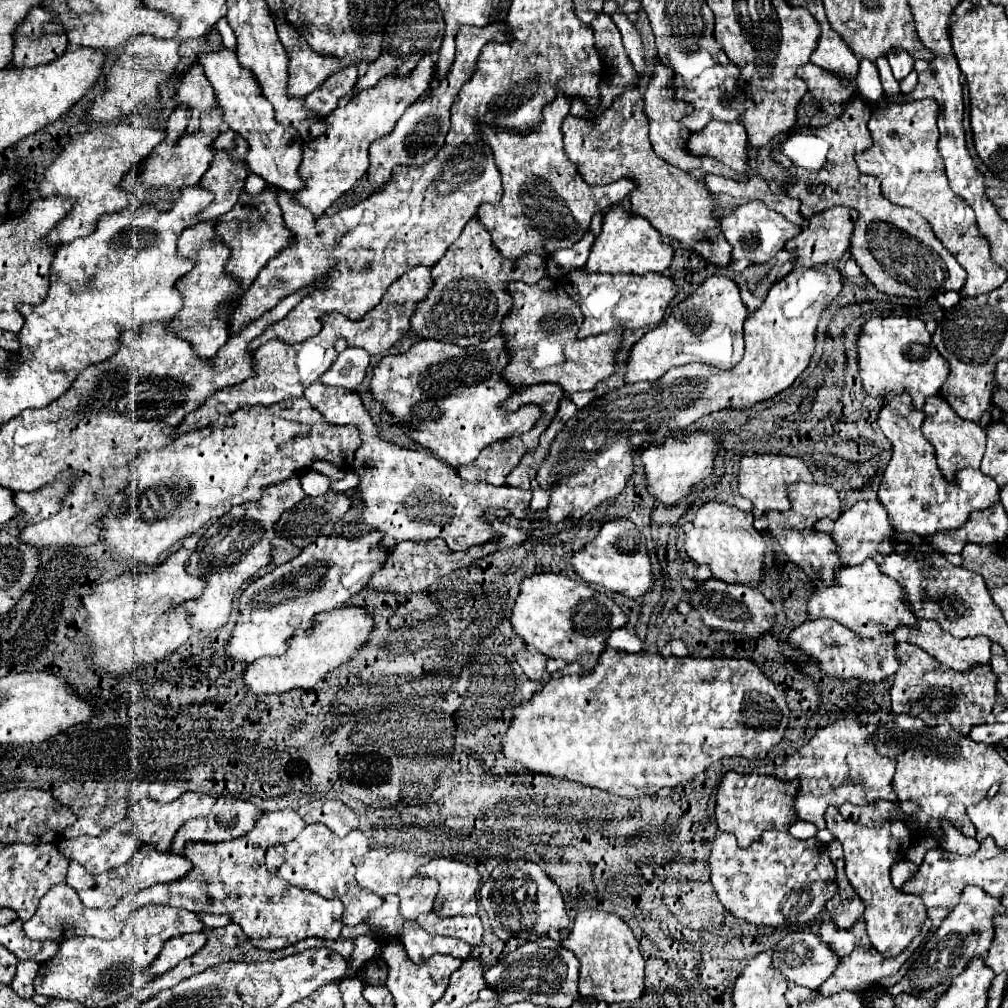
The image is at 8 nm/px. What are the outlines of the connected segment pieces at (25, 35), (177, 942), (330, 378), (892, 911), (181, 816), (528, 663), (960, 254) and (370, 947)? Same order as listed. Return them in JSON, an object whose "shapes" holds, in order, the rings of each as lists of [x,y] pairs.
{"shapes":[[[[35,6],[29,10],[23,22],[13,32],[15,46],[13,46],[13,62],[15,68],[35,68],[39,64],[49,64],[55,58],[65,54],[67,36],[65,34],[43,34],[41,24],[53,22],[53,16]]],[[[209,930],[171,938],[171,942],[163,944],[163,950],[161,950],[159,958],[155,958],[155,962],[147,968],[147,974],[161,976],[163,972],[175,968],[177,962],[181,962],[181,960],[189,958],[191,954],[195,954],[197,950],[201,950],[205,940],[207,940],[207,936],[209,936]]],[[[347,348],[337,356],[337,360],[331,364],[331,370],[319,378],[319,382],[325,382],[325,386],[343,386],[349,390],[357,390],[357,386],[363,382],[365,372],[369,366],[369,354],[359,348]]],[[[837,806],[827,808],[825,820],[827,820],[829,832],[843,844],[845,864],[849,864],[847,878],[865,904],[863,918],[867,924],[869,940],[885,958],[895,958],[897,954],[901,954],[901,950],[909,946],[909,942],[917,936],[917,932],[923,928],[927,920],[921,898],[903,894],[901,890],[893,888],[891,878],[889,878],[891,864],[905,858],[909,844],[911,844],[911,836],[907,836],[907,830],[899,820],[887,822],[881,828],[865,828],[865,826],[845,820],[839,814]]],[[[185,792],[181,798],[169,804],[149,800],[149,804],[141,806],[141,810],[135,814],[133,834],[165,852],[179,826],[183,826],[183,822],[191,818],[207,816],[213,804],[215,798],[201,792]]],[[[521,650],[515,656],[517,664],[521,666],[521,670],[525,672],[527,678],[531,680],[543,680],[543,676],[547,678],[547,670],[545,670],[545,656],[535,652],[535,650]]],[[[931,98],[891,102],[891,106],[883,110],[883,114],[871,116],[869,130],[875,136],[875,144],[865,154],[857,154],[855,160],[861,174],[869,174],[881,180],[881,194],[887,200],[917,210],[931,224],[941,244],[951,254],[955,254],[957,262],[967,272],[967,282],[963,290],[959,290],[959,294],[979,296],[1001,286],[1007,280],[1007,272],[991,262],[989,244],[977,230],[971,206],[947,184],[943,158],[937,150],[937,114],[937,102],[931,102]]],[[[357,936],[353,950],[353,970],[365,966],[377,952],[377,942],[371,936]]]]}

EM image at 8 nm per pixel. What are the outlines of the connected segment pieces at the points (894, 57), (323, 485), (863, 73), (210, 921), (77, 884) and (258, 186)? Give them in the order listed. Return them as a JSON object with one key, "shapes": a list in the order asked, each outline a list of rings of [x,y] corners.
{"shapes":[[[[901,48],[889,50],[887,60],[889,60],[891,70],[893,70],[893,76],[895,76],[897,80],[903,80],[903,78],[913,70],[913,62],[915,62],[915,60],[913,60],[905,50],[901,50]]],[[[303,472],[299,476],[299,480],[301,480],[301,488],[303,488],[303,492],[307,496],[323,496],[323,494],[327,494],[329,484],[331,484],[331,480],[327,476],[319,474],[319,472]]],[[[861,60],[859,78],[857,78],[857,92],[863,98],[867,98],[869,102],[877,102],[883,96],[883,88],[881,88],[881,80],[879,80],[875,62]]],[[[199,912],[199,918],[201,918],[201,922],[203,922],[207,928],[219,928],[219,926],[231,924],[231,918],[223,918],[223,916],[217,916],[217,914]]],[[[71,860],[65,882],[67,882],[71,888],[75,888],[75,890],[79,890],[79,888],[91,888],[91,886],[93,886],[93,876],[87,874],[79,862]]],[[[250,173],[249,176],[247,176],[247,182],[245,182],[245,190],[249,192],[251,195],[258,194],[265,188],[266,182],[258,175],[254,173]]]]}

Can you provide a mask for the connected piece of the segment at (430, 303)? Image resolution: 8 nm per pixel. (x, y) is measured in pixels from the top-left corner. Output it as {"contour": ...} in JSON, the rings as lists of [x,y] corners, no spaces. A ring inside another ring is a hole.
{"contour":[[[477,218],[467,222],[457,242],[463,242],[463,248],[453,244],[447,254],[431,268],[433,286],[429,296],[419,302],[415,314],[411,316],[411,332],[425,340],[469,346],[485,342],[495,332],[499,332],[501,318],[507,316],[511,308],[511,296],[505,292],[505,284],[511,280],[529,280],[529,284],[541,280],[543,258],[535,254],[525,254],[515,262],[503,258],[499,250],[495,250],[491,234],[487,234]]]}

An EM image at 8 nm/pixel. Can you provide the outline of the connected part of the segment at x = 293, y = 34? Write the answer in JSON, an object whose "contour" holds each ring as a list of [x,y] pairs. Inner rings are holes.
{"contour":[[[269,10],[269,14],[275,20],[279,40],[283,40],[283,48],[287,50],[287,58],[289,58],[287,96],[305,98],[307,94],[317,90],[331,74],[335,74],[343,68],[343,66],[339,66],[339,58],[331,58],[331,54],[315,54],[315,50],[311,50],[311,46],[307,46],[307,42],[303,42],[303,38],[299,38],[299,32],[295,30],[295,26],[287,26],[287,20],[283,16],[279,16],[275,10]]]}

